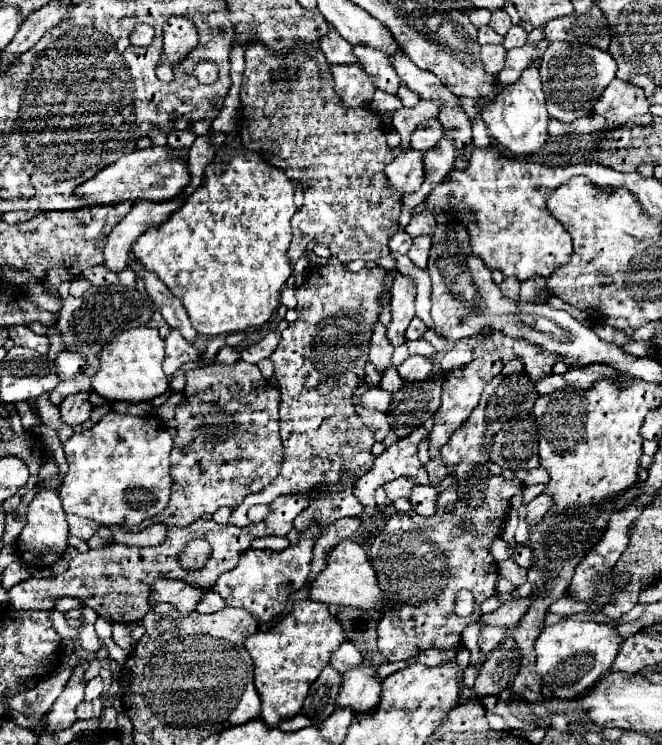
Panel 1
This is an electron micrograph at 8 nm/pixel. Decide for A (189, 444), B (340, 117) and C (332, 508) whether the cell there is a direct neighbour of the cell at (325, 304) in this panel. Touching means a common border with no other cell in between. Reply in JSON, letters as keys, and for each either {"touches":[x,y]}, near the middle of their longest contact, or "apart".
{"A":{"touches":[281,444]},"B":{"touches":[337,259]},"C":{"touches":[334,481]}}

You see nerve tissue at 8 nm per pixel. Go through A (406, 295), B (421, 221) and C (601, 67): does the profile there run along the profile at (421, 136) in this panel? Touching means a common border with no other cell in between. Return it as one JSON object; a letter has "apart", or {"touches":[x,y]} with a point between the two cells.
{"A":"apart","B":"apart","C":"apart"}

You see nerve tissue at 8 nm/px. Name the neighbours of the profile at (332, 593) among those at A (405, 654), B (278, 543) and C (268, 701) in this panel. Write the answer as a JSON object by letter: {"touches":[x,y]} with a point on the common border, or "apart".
{"A":{"touches":[377,582]},"B":"apart","C":{"touches":[321,602]}}

